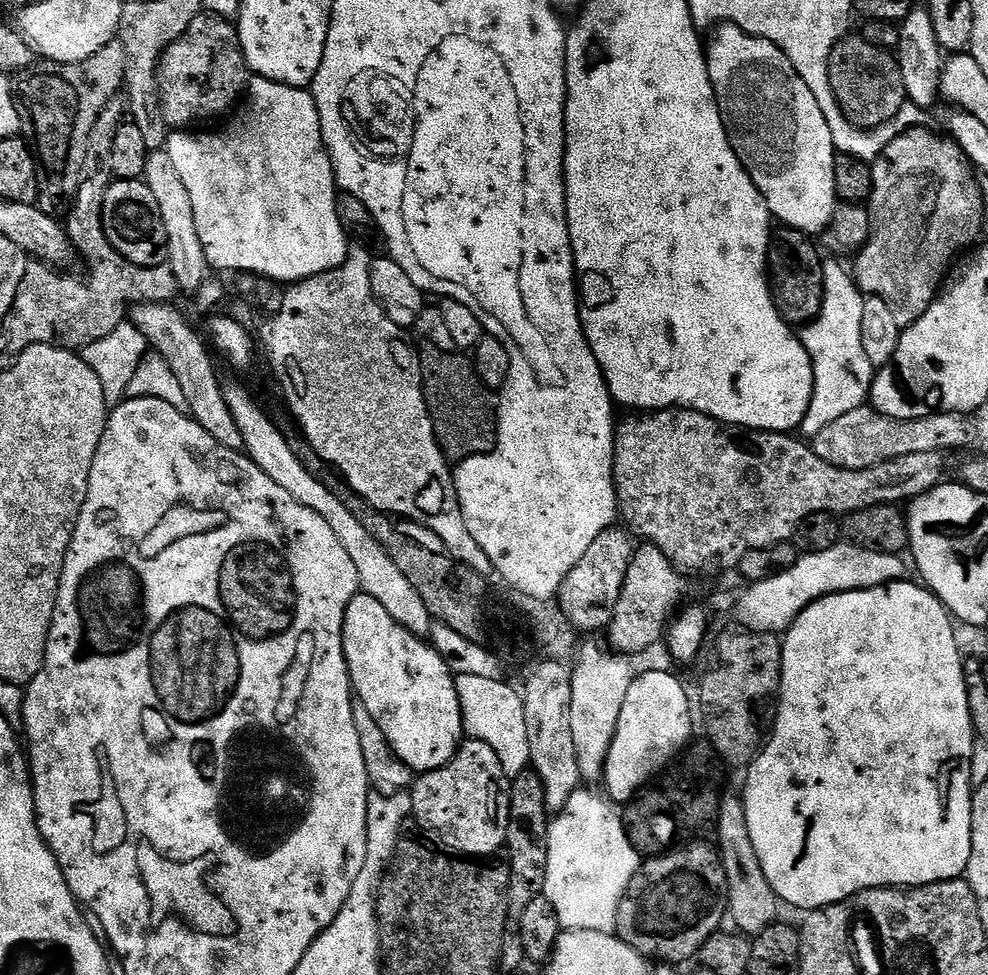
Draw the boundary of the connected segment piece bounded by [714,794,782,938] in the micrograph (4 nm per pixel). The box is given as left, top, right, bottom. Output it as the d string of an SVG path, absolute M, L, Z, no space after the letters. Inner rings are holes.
M721 795L720 813L716 819L714 835L726 874L728 910L735 915L737 932L755 938L759 932L777 923L779 916L776 915L779 914L780 908L782 909L782 901L770 886L762 870L762 862L758 862L758 850L754 850L754 842L750 842L750 826L746 826L744 801L739 795Z

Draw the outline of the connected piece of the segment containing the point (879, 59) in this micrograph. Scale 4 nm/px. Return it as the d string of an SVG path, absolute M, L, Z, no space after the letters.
M863 36L843 37L832 48L828 64L828 85L840 109L856 128L868 131L892 122L907 103L900 63L887 49L871 46Z

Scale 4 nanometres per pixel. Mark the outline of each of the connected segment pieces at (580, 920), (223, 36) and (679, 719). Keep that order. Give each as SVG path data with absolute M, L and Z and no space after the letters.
M584 791L570 794L566 806L551 821L551 831L560 832L560 844L551 845L542 894L554 906L561 929L615 933L618 906L642 857L632 849L621 813L599 791Z
M202 14L190 22L186 34L175 40L160 60L162 118L166 118L169 129L188 130L223 112L231 113L245 95L249 79L237 25L221 16Z
M644 672L641 676L639 673L632 681L630 694L626 694L626 702L622 702L622 714L614 742L610 742L610 750L604 759L602 785L604 784L603 791L607 799L620 806L627 805L657 773L667 768L670 762L675 761L689 747L688 739L691 736L692 704L688 701L688 692L684 689L683 682L668 672Z

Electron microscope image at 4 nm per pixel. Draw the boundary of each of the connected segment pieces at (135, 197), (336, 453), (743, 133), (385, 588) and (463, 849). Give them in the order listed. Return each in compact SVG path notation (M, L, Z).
M113 179L104 191L102 218L104 233L106 238L110 238L110 246L114 246L116 253L124 257L127 263L153 268L167 261L166 226L162 222L162 213L158 210L158 201L143 179Z
M349 247L344 263L339 264L334 270L311 276L305 280L297 280L285 291L282 310L278 310L265 319L268 320L264 324L264 348L268 351L268 364L272 367L272 372L276 375L276 380L280 383L285 398L288 399L289 410L296 415L296 420L300 423L301 430L304 431L301 432L303 439L307 440L309 446L324 459L325 464L335 469L369 506L377 508L380 512L387 512L393 518L413 520L416 524L434 530L434 534L438 534L438 538L446 546L446 550L457 562L470 566L470 570L474 570L486 578L491 577L494 569L490 558L486 558L486 550L482 550L482 546L478 546L478 542L474 542L470 530L466 530L466 518L462 518L453 469L450 467L450 461L442 454L439 442L436 441L434 426L424 397L422 374L420 373L420 354L417 345L415 343L412 345L413 337L405 329L390 322L386 310L382 310L382 306L374 298L374 290L370 286L370 270L374 256L364 248L367 247Z
M733 24L719 25L711 36L712 41L706 44L708 73L734 154L738 154L754 186L758 186L768 211L781 225L809 234L823 233L838 207L834 186L834 162L838 153L818 98L814 98L810 86L802 82L803 75L794 70L790 58L786 58L774 42L746 34L746 30Z
M225 383L224 397L226 406L230 406L230 414L234 414L234 422L238 422L238 430L242 433L243 451L260 467L262 474L266 474L266 478L274 478L274 482L278 486L282 486L282 490L286 490L286 494L290 494L290 498L294 498L302 506L314 510L314 514L318 514L318 518L322 518L322 522L326 522L326 526L330 526L330 530L334 530L338 542L342 542L342 547L346 549L346 554L350 554L350 559L354 561L354 566L358 570L360 592L376 599L390 613L390 618L394 618L394 622L398 622L398 626L410 630L415 636L427 637L429 635L427 632L434 628L432 615L426 610L426 602L422 602L418 590L414 590L414 586L410 586L410 581L404 577L402 570L398 570L398 566L394 566L390 554L386 554L386 550L382 550L382 546L378 546L378 542L374 542L374 538L370 538L366 526L362 526L362 522L358 522L358 518L354 518L354 514L350 514L350 510L346 510L343 502L318 477L310 474L306 470L306 466L302 466L302 462L298 462L298 454L292 449L289 437L286 438L280 433L279 426L260 409L259 402L242 385Z
M465 739L446 766L433 772L425 772L413 783L412 816L421 824L425 833L431 834L439 843L453 848L465 856L492 858L508 842L508 819L510 818L510 777L502 770L498 754L486 746L486 742Z

